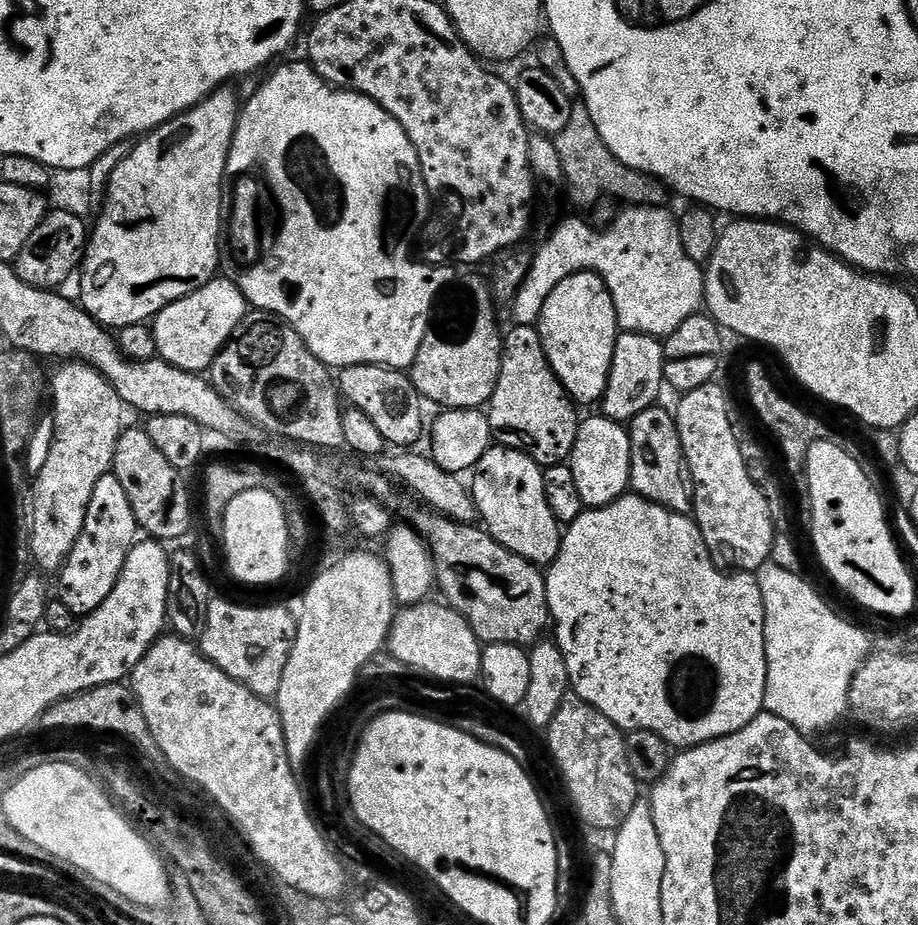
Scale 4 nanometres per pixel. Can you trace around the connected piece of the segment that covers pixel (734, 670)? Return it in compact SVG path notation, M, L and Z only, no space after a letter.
M625 494L612 504L584 511L563 529L558 558L547 565L548 615L551 627L556 627L554 639L566 658L566 670L571 691L597 708L621 730L646 730L658 734L676 750L696 748L711 740L742 730L764 711L766 694L766 634L764 633L764 603L755 575L750 572L721 570L712 561L710 550L700 528L691 515L672 512L635 494Z

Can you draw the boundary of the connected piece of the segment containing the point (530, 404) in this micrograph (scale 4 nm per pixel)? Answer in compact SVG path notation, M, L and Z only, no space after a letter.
M516 324L505 331L504 357L498 374L498 386L486 405L486 415L497 445L525 452L536 464L563 464L571 457L580 429L577 405L554 374L546 358L539 327Z

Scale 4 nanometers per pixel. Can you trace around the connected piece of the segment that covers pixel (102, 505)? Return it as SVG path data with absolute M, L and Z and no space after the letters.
M103 476L98 486L94 486L90 506L86 506L86 522L82 526L82 534L78 534L74 550L70 550L67 562L58 573L58 599L70 609L73 617L89 616L98 610L98 606L102 606L102 602L106 602L106 598L110 598L110 590L114 590L118 574L122 574L122 566L126 566L126 558L137 542L134 509L130 506L130 498L126 498L126 489L116 476Z

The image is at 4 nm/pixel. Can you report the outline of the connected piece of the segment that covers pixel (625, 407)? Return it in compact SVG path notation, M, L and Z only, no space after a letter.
M620 332L616 337L614 346L614 358L610 362L610 374L606 382L604 399L602 401L603 415L609 416L612 420L631 422L635 416L642 414L642 410L653 407L660 396L660 391L665 391L664 382L664 346L655 336L646 334L634 334L633 332Z

